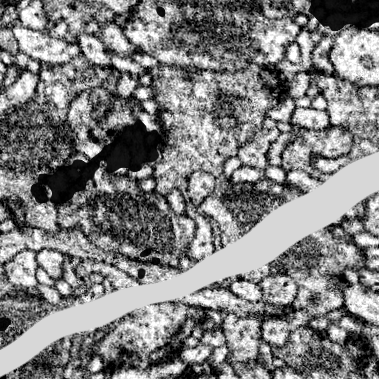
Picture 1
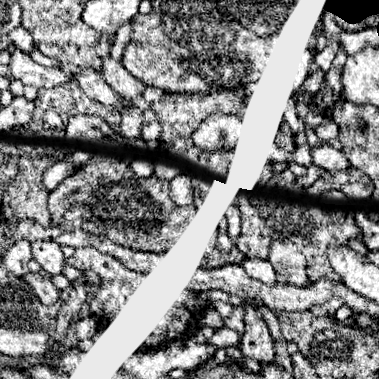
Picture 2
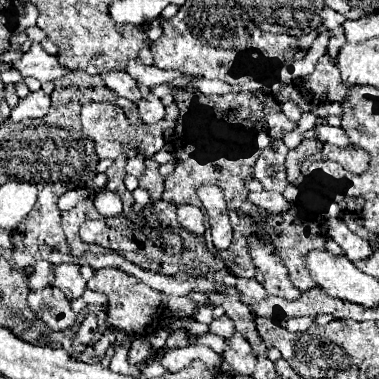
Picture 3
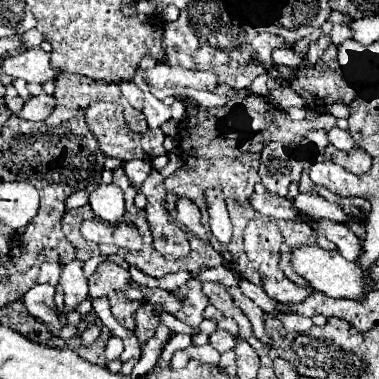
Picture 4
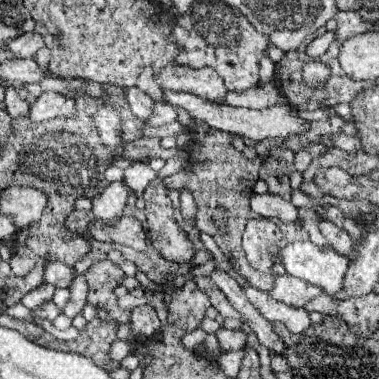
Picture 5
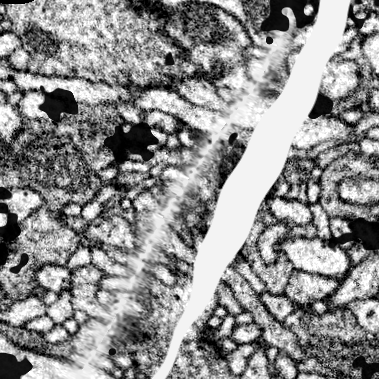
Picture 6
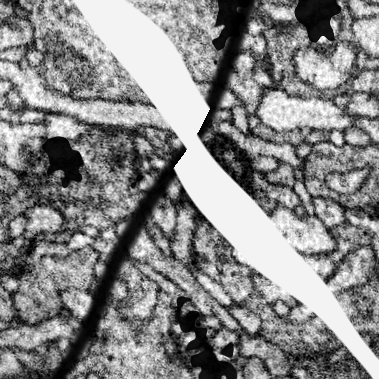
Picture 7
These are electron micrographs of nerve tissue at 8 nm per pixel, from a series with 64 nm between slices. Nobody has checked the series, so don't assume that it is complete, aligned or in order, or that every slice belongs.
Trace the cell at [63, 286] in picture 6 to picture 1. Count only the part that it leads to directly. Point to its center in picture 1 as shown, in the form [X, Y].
[22, 270]

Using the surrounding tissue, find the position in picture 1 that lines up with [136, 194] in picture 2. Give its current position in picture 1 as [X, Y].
[140, 211]

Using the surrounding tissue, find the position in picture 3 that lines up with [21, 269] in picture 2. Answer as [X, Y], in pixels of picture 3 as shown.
[36, 291]

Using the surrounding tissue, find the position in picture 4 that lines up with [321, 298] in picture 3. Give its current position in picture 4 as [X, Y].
[321, 298]

